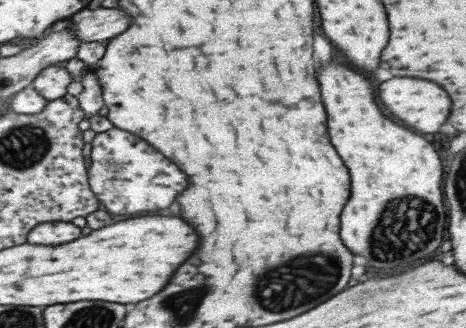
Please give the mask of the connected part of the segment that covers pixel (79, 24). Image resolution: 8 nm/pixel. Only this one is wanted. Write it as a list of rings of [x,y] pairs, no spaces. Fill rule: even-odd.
[[[97,8],[73,14],[71,18],[77,38],[83,42],[109,42],[109,38],[121,34],[129,26],[129,16],[117,8]]]

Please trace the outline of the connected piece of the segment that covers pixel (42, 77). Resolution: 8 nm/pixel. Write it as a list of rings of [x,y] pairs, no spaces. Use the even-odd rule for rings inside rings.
[[[49,66],[37,74],[37,78],[29,84],[29,88],[41,94],[47,102],[51,102],[51,100],[63,98],[71,82],[73,82],[73,76],[65,68]]]

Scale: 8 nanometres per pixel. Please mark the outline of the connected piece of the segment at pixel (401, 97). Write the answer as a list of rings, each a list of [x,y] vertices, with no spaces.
[[[389,78],[389,80],[379,84],[377,98],[379,98],[381,106],[391,116],[395,116],[397,120],[405,122],[407,126],[411,126],[419,132],[427,132],[427,134],[437,132],[439,126],[445,122],[447,112],[449,112],[447,94],[437,84],[421,80],[421,78]]]

